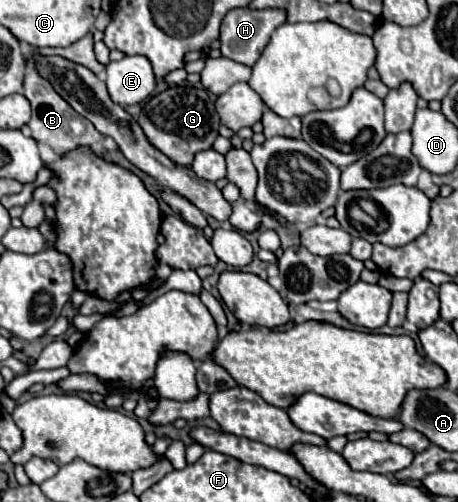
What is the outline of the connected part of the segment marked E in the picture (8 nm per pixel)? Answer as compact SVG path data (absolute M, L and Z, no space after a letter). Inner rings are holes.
M124 56L106 66L106 86L112 100L120 106L142 102L154 91L156 78L146 56Z

